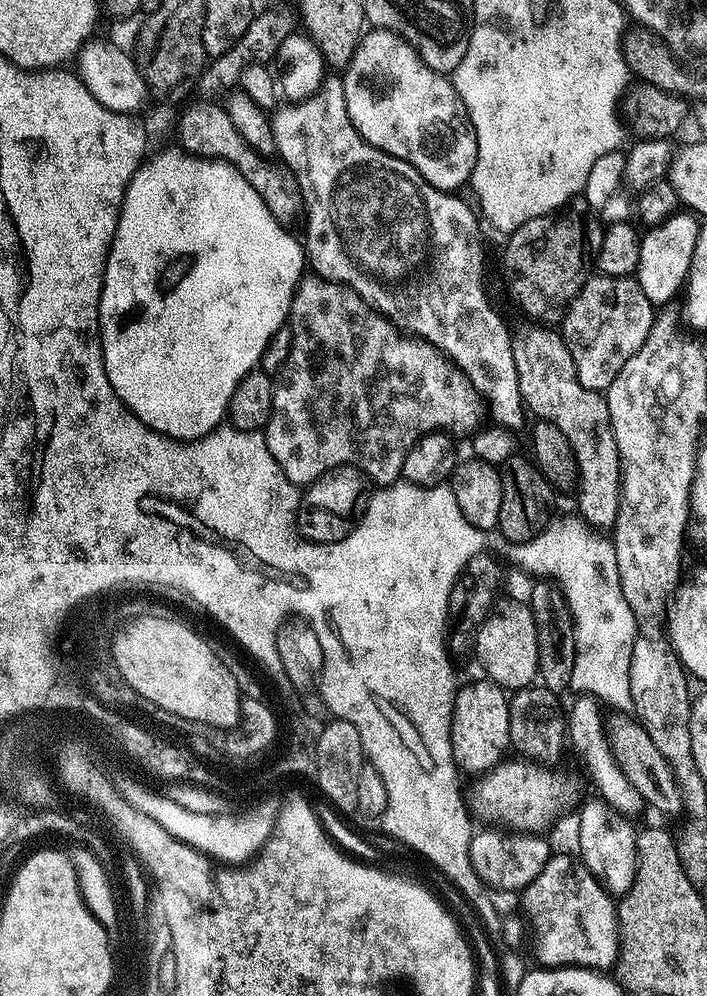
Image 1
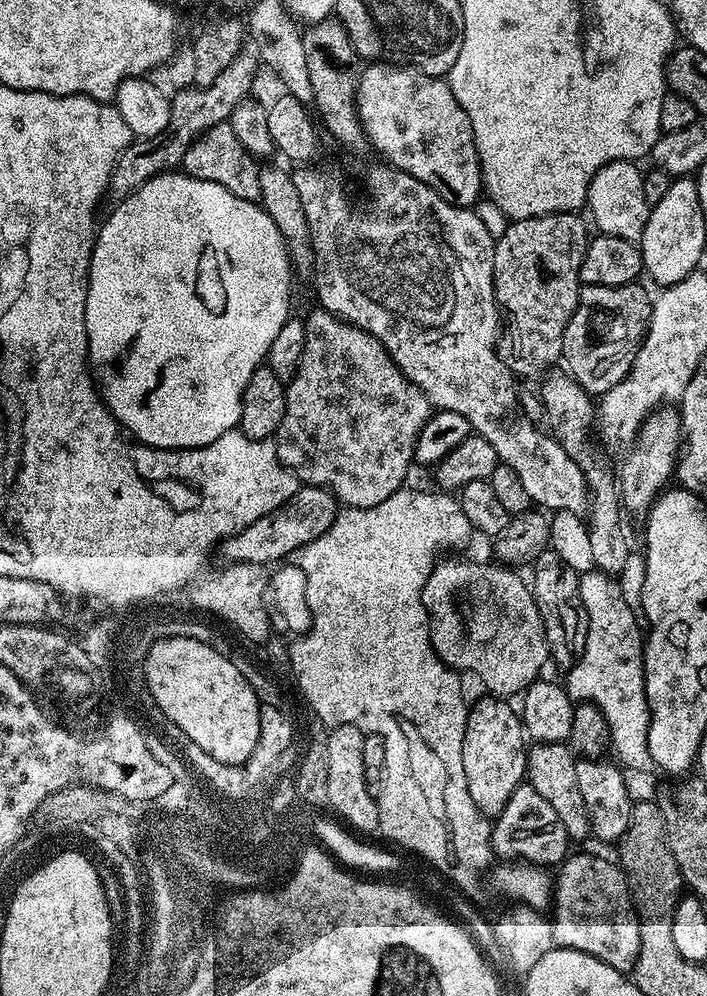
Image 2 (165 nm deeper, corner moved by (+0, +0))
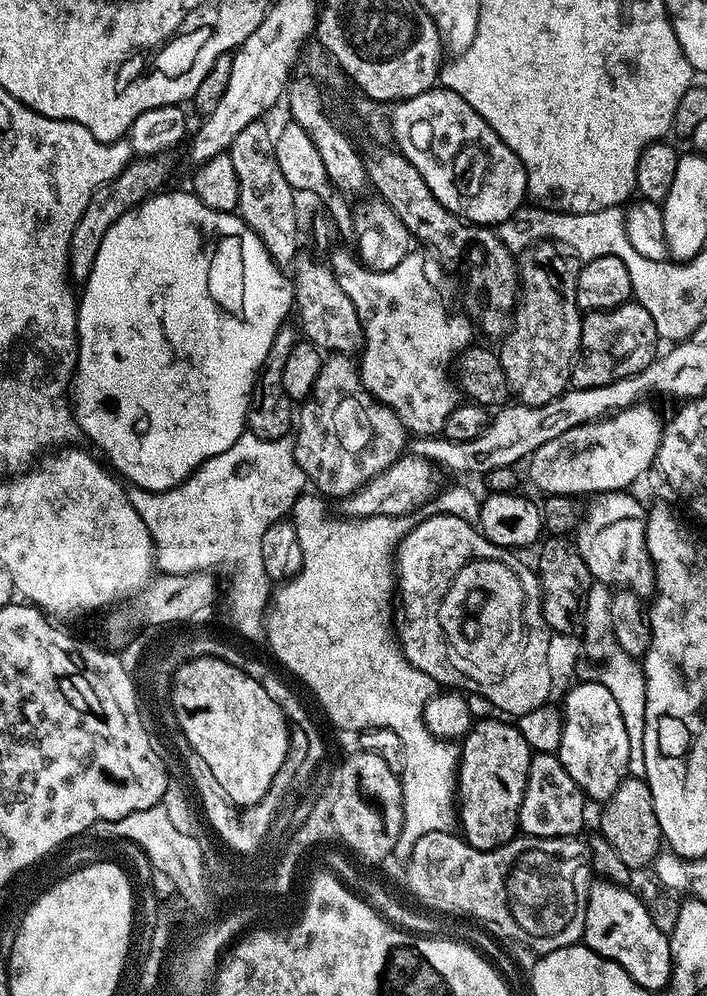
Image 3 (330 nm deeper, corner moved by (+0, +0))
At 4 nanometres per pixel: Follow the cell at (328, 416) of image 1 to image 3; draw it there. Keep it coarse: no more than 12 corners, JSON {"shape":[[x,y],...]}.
{"shape":[[347,355],[321,363],[294,458],[343,498],[406,448]]}

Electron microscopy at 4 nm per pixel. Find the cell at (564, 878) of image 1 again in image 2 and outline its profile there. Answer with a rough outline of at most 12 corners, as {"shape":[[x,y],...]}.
{"shape":[[619,863],[554,876],[555,947],[631,973],[640,920]]}

